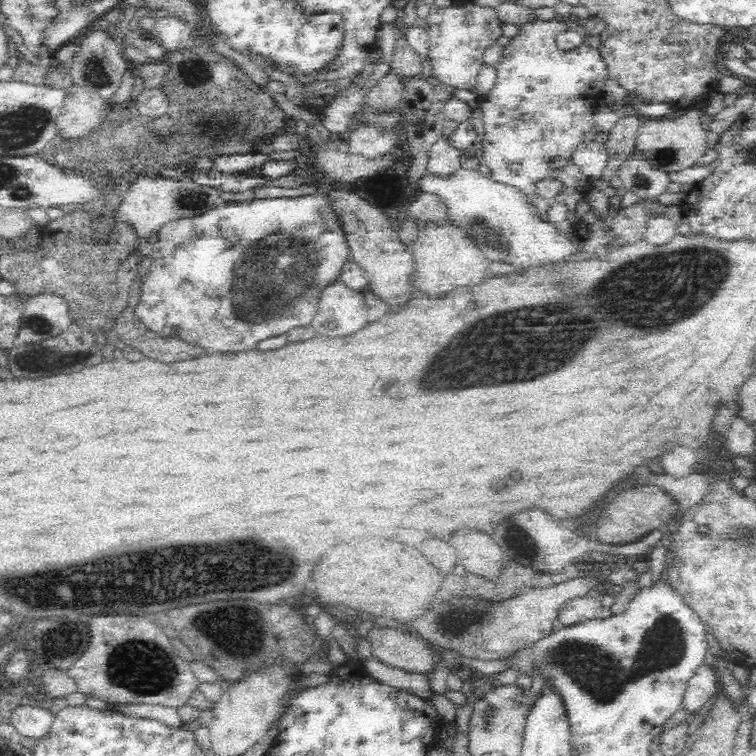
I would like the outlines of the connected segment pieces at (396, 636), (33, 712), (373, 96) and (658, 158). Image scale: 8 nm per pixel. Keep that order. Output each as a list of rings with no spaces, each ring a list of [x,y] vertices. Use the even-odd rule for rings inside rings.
[[[375,626],[367,634],[371,656],[408,672],[428,674],[435,668],[432,648],[416,634]]]
[[[19,704],[11,714],[11,724],[15,728],[15,735],[28,739],[42,740],[50,732],[54,714],[38,705]]]
[[[385,74],[378,84],[365,92],[365,104],[376,109],[398,109],[404,92],[404,80],[399,74]]]
[[[690,109],[680,117],[643,119],[636,130],[635,150],[643,152],[643,157],[648,160],[652,168],[663,170],[667,173],[678,172],[690,168],[700,156],[706,154],[706,129],[702,126],[700,112]]]

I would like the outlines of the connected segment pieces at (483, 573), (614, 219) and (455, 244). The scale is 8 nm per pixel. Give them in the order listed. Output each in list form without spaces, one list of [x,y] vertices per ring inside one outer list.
[[[458,528],[448,542],[456,550],[460,564],[468,572],[474,572],[482,578],[502,575],[504,554],[488,534],[472,528]]]
[[[591,191],[586,194],[584,200],[593,208],[597,218],[608,224],[613,239],[609,247],[621,247],[627,244],[645,240],[645,230],[647,227],[646,216],[647,206],[652,203],[659,205],[683,204],[687,193],[681,191],[677,193],[664,192],[656,198],[643,198],[640,201],[625,207],[623,210],[613,209],[605,201],[603,192]]]
[[[427,221],[420,228],[419,235],[412,242],[415,263],[415,285],[418,293],[442,294],[460,286],[478,285],[486,276],[490,262],[470,237],[462,232],[463,228],[454,221],[442,223]]]

